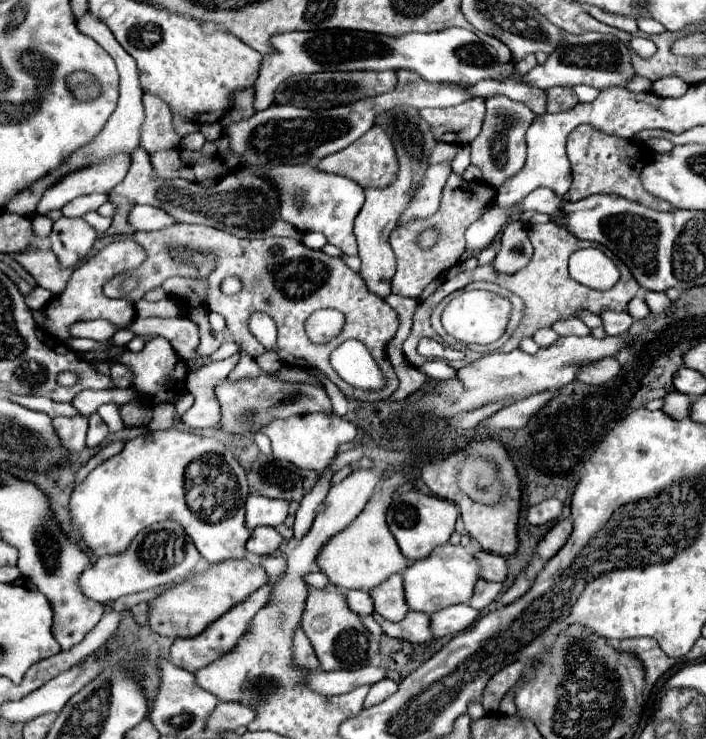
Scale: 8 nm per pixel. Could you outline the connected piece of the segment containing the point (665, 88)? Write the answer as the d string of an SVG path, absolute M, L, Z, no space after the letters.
M663 77L653 82L651 92L661 97L679 97L679 95L684 95L688 88L689 85L679 77Z

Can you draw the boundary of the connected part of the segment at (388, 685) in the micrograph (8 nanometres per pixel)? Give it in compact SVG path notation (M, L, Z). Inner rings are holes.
M383 679L383 681L375 683L375 685L371 685L369 695L365 697L365 707L373 707L373 705L385 701L385 699L387 699L389 695L393 695L395 691L397 691L397 683L391 681L391 679Z

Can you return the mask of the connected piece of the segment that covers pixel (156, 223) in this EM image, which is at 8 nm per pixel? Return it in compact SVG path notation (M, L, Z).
M133 205L129 213L129 225L133 225L135 231L155 231L169 227L173 223L175 223L173 217L151 205Z

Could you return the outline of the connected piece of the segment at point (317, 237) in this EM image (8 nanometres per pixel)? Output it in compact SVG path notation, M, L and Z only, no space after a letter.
M307 233L307 235L303 235L303 245L305 247L309 247L309 249L315 249L315 251L321 251L325 245L327 245L327 239L325 239L325 235L321 235L321 233Z

